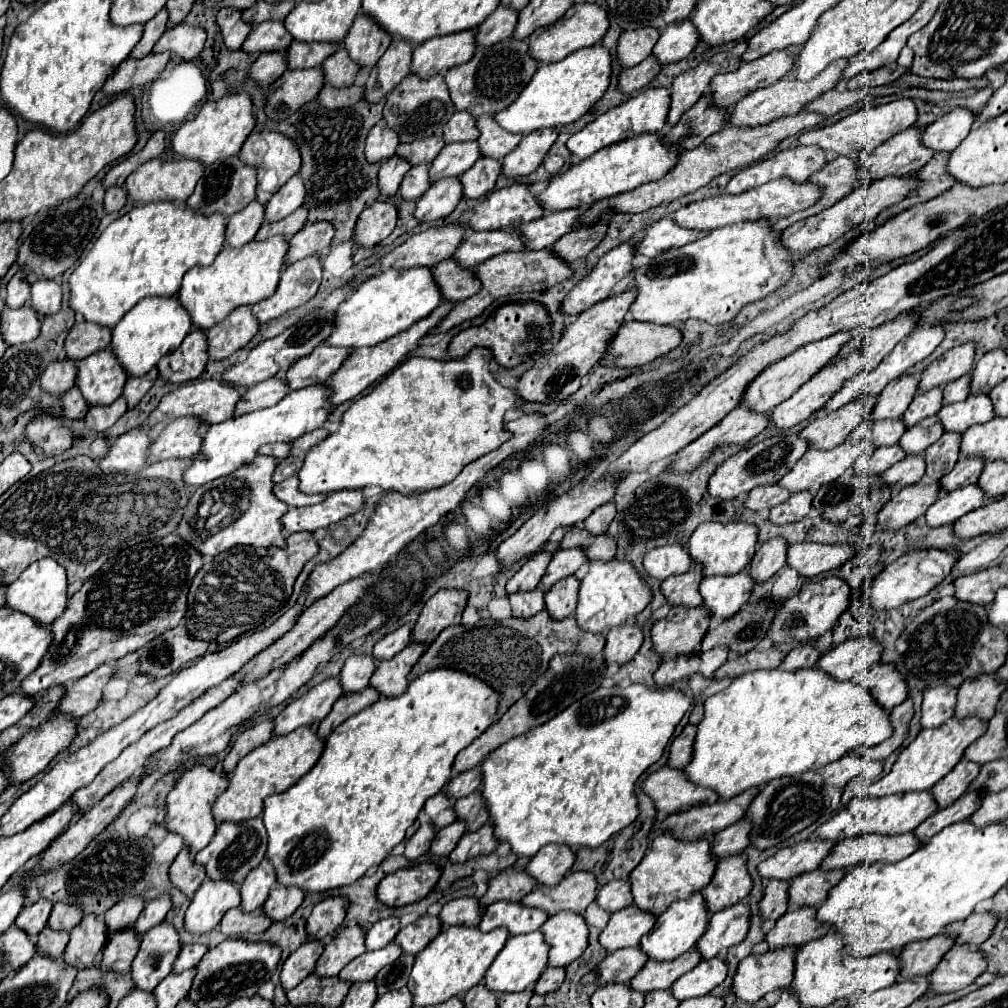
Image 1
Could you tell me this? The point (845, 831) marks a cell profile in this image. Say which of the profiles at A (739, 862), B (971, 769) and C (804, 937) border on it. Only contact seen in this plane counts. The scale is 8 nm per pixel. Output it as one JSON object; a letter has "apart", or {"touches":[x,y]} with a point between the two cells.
{"A":"apart","B":{"touches":[935,798]},"C":"apart"}

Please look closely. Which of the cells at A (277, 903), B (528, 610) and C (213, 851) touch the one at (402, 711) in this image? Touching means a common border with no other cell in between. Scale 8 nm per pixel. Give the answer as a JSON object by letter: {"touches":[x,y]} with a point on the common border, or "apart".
{"A":{"touches":[291,885]},"B":"apart","C":{"touches":[267,835]}}

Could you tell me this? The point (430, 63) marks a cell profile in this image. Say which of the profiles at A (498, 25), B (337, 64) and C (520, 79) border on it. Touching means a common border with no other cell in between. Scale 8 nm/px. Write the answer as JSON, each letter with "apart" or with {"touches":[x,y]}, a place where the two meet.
{"A":{"touches":[475,38]},"B":"apart","C":{"touches":[466,61]}}

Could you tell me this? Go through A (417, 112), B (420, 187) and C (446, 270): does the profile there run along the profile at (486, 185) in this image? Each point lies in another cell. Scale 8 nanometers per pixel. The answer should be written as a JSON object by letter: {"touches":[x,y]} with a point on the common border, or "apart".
{"A":"apart","B":"apart","C":"apart"}

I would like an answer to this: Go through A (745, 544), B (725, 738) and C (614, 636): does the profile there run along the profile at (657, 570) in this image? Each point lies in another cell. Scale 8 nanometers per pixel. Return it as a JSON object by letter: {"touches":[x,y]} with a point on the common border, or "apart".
{"A":{"touches":[688,555]},"B":"apart","C":"apart"}

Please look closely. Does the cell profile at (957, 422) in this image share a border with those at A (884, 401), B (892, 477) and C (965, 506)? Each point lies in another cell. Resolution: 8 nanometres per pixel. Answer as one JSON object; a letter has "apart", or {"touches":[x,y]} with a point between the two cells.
{"A":"apart","B":"apart","C":"apart"}

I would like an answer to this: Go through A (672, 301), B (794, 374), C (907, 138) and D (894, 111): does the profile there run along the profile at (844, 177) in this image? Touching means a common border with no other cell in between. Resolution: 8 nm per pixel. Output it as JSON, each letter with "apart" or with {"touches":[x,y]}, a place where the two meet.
{"A":{"touches":[773,229]},"B":"apart","C":{"touches":[856,172]},"D":{"touches":[844,155]}}

